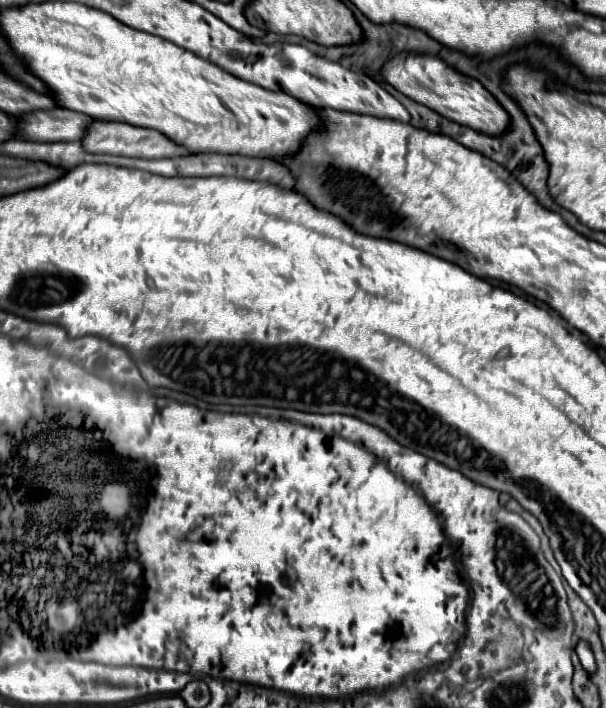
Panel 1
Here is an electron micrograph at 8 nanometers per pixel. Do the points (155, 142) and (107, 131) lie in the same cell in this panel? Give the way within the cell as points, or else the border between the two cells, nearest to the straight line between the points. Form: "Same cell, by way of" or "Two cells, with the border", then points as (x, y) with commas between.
Same cell, by way of (144, 133)

